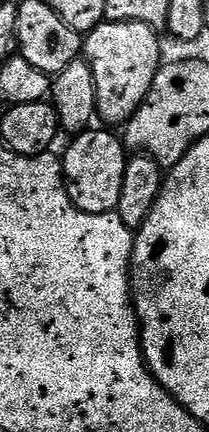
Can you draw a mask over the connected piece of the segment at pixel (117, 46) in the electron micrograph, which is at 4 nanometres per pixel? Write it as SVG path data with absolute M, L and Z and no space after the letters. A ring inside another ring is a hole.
M114 20L92 28L83 40L83 58L91 66L95 78L95 102L97 116L105 119L109 124L124 125L132 118L139 106L147 98L151 90L151 82L155 82L155 74L161 69L161 44L157 41L158 33L143 22L134 20Z

